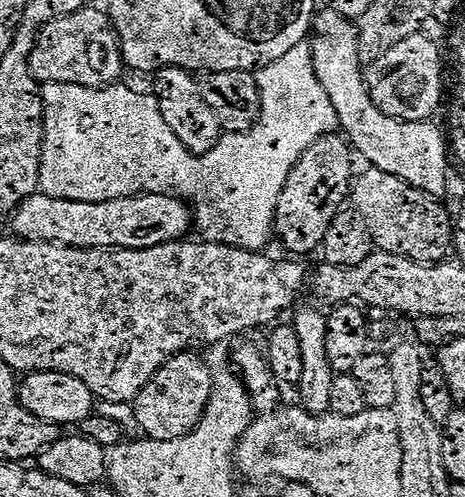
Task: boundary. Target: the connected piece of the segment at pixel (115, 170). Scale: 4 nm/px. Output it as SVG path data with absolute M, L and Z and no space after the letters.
M306 49L291 50L285 56L281 56L279 62L273 62L269 66L262 67L257 81L259 84L259 116L255 119L254 126L238 134L224 133L214 148L205 154L193 154L179 145L177 136L173 136L173 132L169 132L169 124L165 124L165 120L159 111L159 106L155 103L154 97L150 93L138 94L137 91L123 86L124 84L104 86L102 90L94 90L77 84L44 82L41 86L43 100L43 155L39 161L39 190L44 194L48 194L51 198L60 198L70 202L109 202L118 198L136 198L139 194L170 195L188 202L194 221L197 223L197 230L199 226L198 237L202 241L215 243L218 246L238 247L240 250L247 250L253 253L264 251L267 248L265 247L267 237L270 239L273 234L277 200L285 188L285 180L289 180L289 172L293 172L297 160L301 160L303 153L316 140L324 138L325 135L332 133L336 129L337 123L334 108L326 96L325 90L323 90L314 75L311 56Z

